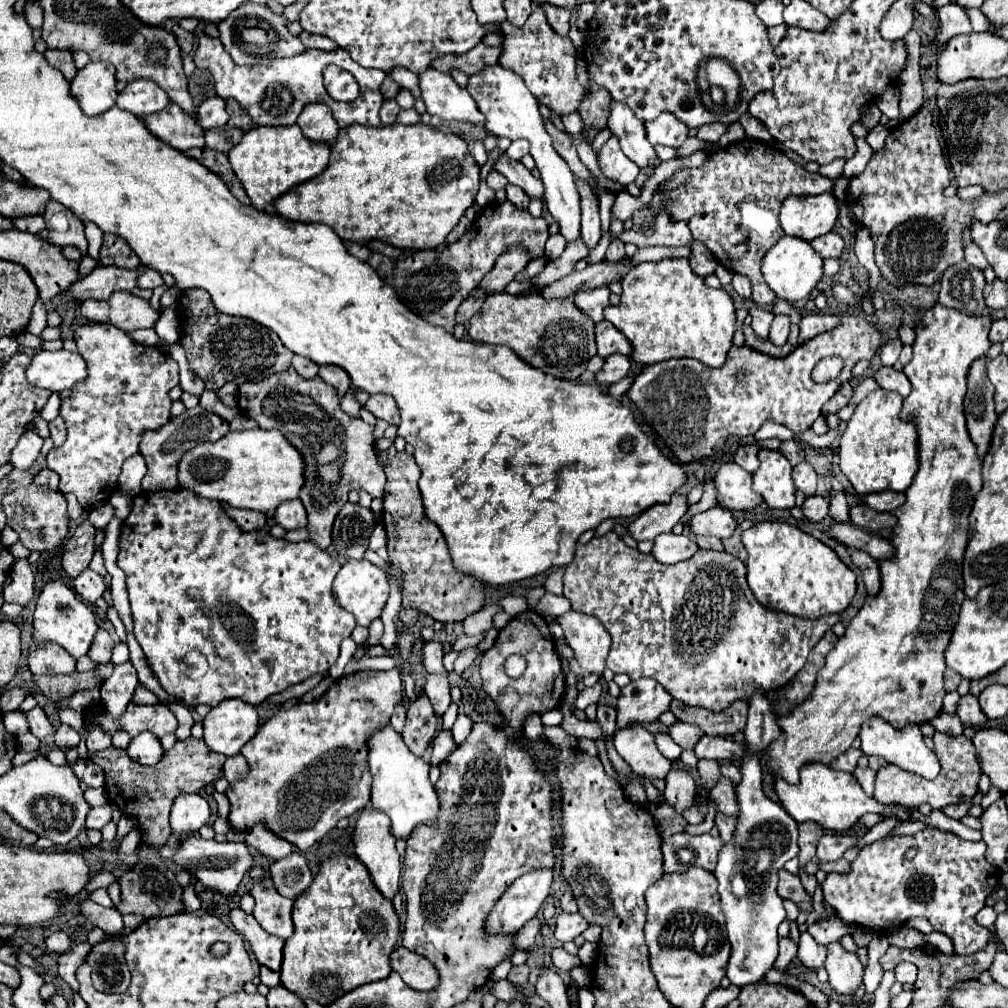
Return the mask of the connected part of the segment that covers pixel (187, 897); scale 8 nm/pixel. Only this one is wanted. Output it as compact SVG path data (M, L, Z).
M191 871L188 872L192 877L192 883L183 889L182 901L185 911L191 912L197 911L201 908L201 901L194 890L194 885L197 881L197 878L195 875L193 875L193 873L191 873Z

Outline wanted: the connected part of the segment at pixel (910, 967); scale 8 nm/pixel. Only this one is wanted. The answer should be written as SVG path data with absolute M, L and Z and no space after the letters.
M901 963L895 967L895 979L903 985L913 985L917 979L917 967L913 963Z

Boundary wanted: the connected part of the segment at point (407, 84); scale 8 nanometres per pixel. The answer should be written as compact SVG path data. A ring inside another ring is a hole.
M395 69L395 71L389 73L389 75L391 75L391 79L397 81L401 87L409 89L409 91L413 93L413 97L419 97L419 85L417 85L417 75L415 75L415 73L409 73L409 69L405 69L405 71Z

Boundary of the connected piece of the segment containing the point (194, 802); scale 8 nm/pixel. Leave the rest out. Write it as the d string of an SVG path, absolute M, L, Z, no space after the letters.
M183 793L177 797L173 811L171 811L171 837L167 845L161 849L161 857L169 861L173 853L177 851L177 841L181 837L197 835L203 825L207 825L211 819L211 805L209 801L199 793Z

